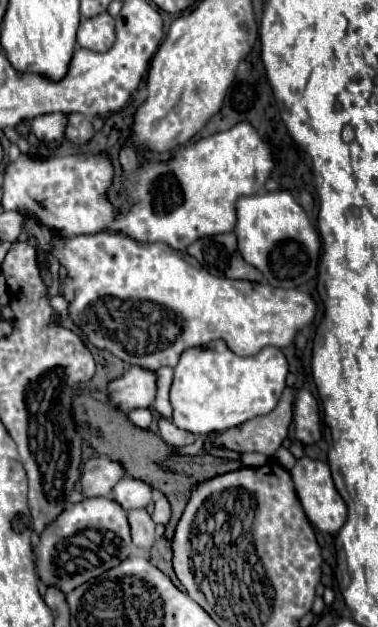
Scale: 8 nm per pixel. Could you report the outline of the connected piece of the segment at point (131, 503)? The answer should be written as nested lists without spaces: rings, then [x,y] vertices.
[[[121,479],[111,493],[111,499],[117,501],[123,509],[139,509],[139,507],[147,507],[153,499],[153,489],[137,479]]]

